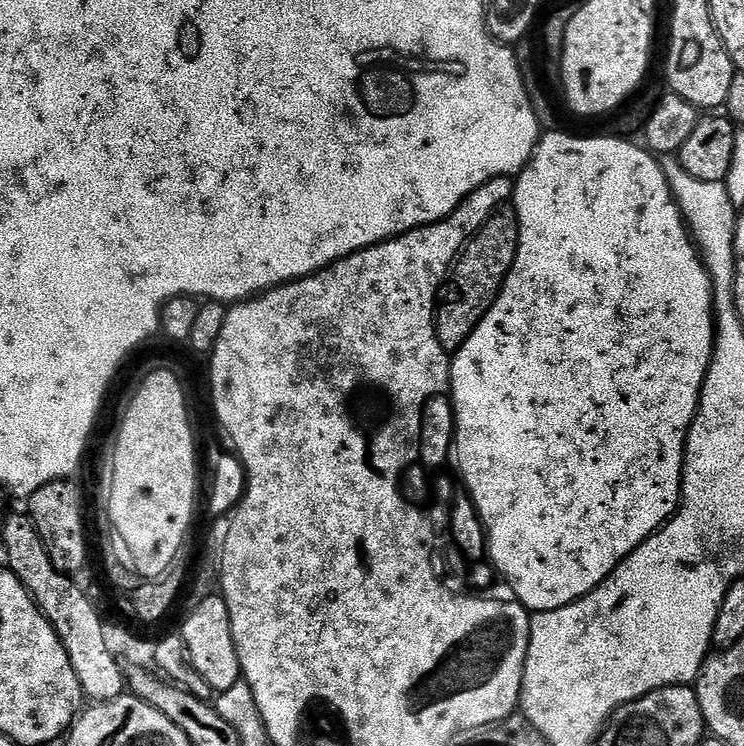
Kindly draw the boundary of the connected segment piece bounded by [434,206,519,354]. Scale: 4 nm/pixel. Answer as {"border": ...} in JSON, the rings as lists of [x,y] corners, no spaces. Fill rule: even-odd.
{"border":[[[506,206],[489,216],[461,248],[450,272],[450,281],[444,288],[447,292],[445,296],[443,293],[434,318],[436,337],[445,352],[455,353],[495,302],[517,254],[518,232],[515,211]]]}

